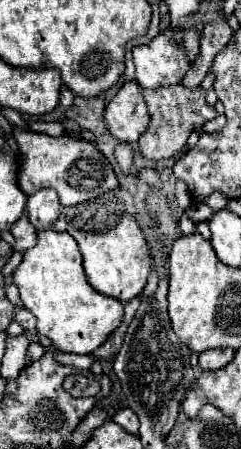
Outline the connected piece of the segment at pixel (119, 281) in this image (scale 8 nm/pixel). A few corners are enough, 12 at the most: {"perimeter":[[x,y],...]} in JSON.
{"perimeter":[[132,193],[66,207],[88,283],[124,303],[156,263]]}

